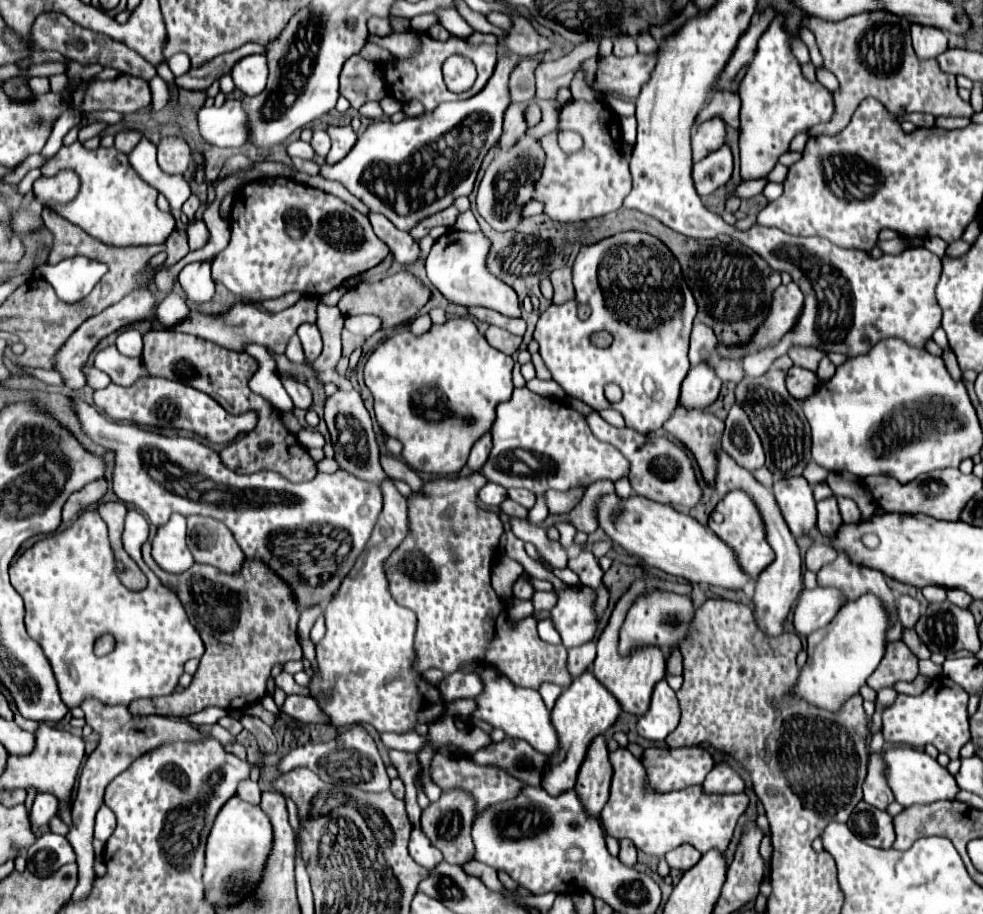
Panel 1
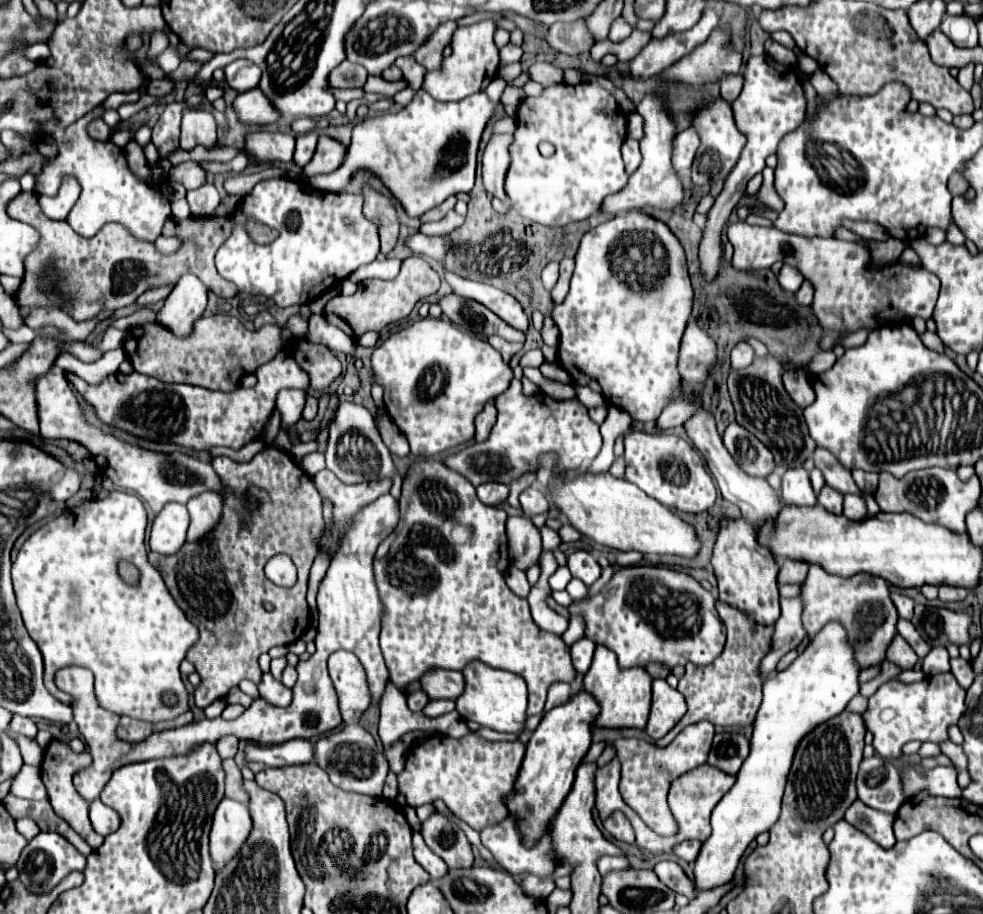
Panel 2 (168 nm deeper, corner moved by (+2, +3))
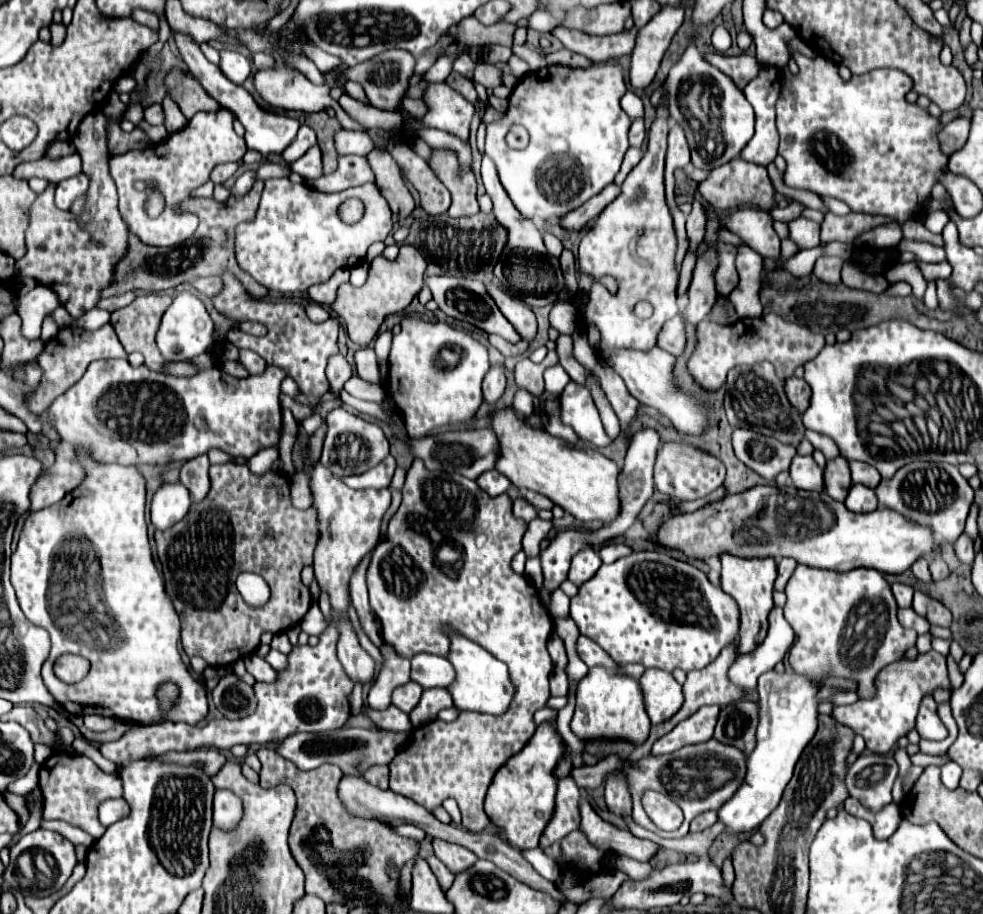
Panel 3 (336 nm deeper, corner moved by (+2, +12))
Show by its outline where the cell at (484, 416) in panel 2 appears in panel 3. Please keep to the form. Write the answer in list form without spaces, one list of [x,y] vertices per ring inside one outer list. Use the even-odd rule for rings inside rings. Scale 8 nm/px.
[[[492,366],[492,370],[486,374],[484,378],[484,402],[488,406],[494,406],[498,402],[498,398],[504,394],[504,386],[506,386],[506,376],[504,376],[504,368],[502,366]]]

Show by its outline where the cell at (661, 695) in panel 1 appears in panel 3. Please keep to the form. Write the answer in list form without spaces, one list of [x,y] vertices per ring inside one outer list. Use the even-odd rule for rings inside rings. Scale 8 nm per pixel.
[[[648,668],[648,672],[644,672],[640,678],[640,686],[644,692],[646,712],[652,724],[666,722],[684,704],[682,686],[674,680],[670,672]]]

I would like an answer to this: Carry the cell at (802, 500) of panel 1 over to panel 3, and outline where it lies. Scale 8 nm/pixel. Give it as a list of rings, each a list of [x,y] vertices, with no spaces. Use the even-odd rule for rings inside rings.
[[[794,456],[790,466],[790,480],[800,490],[822,492],[822,470],[816,466],[812,456]]]

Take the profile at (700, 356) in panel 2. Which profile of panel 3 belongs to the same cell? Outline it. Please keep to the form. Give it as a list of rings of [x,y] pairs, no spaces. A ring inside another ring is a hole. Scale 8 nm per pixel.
[[[676,316],[664,324],[658,336],[658,346],[674,356],[682,356],[686,348],[686,330],[684,330],[682,316]]]

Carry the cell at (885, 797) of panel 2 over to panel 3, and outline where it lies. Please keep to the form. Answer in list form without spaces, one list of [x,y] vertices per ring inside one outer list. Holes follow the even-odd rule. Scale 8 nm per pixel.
[[[864,752],[848,768],[846,786],[850,796],[858,798],[866,808],[880,810],[892,802],[892,786],[898,776],[894,754]]]

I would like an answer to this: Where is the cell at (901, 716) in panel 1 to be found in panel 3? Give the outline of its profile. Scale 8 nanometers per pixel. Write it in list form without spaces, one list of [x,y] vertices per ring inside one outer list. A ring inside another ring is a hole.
[[[930,650],[926,654],[920,654],[916,660],[898,660],[888,664],[876,676],[876,694],[872,698],[858,700],[850,706],[836,706],[834,718],[840,724],[850,726],[856,734],[860,734],[866,740],[866,748],[870,752],[886,754],[894,750],[898,738],[906,736],[910,730],[916,728],[916,714],[920,702],[924,700],[924,696],[932,696],[938,688],[952,690],[946,668],[946,656]]]

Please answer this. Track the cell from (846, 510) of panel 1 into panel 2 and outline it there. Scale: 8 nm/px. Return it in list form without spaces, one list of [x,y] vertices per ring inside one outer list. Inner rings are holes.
[[[844,495],[844,515],[852,521],[862,521],[868,517],[866,501],[862,495]]]

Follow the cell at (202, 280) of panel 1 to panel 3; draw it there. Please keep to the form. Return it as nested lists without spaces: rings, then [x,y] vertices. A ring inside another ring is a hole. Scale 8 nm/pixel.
[[[178,292],[162,316],[162,324],[156,334],[156,342],[166,360],[170,362],[190,360],[212,348],[212,328],[214,328],[214,322],[208,316],[202,300],[192,292]]]

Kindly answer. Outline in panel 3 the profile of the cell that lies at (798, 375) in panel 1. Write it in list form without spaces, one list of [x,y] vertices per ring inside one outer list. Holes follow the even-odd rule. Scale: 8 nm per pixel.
[[[792,376],[792,378],[786,380],[786,396],[788,396],[788,400],[792,402],[792,406],[796,410],[804,412],[808,408],[810,394],[812,394],[812,390],[810,390],[810,386],[802,378]]]

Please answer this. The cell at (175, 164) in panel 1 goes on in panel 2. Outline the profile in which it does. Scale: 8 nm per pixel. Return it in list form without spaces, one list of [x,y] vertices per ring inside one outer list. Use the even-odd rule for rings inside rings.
[[[193,95],[183,102],[173,102],[166,105],[164,113],[160,115],[158,123],[152,127],[152,143],[158,147],[162,159],[166,159],[176,147],[181,132],[182,110],[188,107],[195,107],[201,101],[200,95]]]

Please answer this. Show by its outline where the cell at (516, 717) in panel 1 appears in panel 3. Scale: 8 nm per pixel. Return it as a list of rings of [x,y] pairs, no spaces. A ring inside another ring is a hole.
[[[446,630],[446,634],[450,634],[448,660],[452,662],[452,666],[456,670],[456,680],[448,686],[448,692],[454,698],[454,706],[458,710],[502,716],[508,710],[508,706],[512,704],[512,698],[514,698],[514,692],[516,692],[512,682],[510,682],[508,666],[504,662],[496,660],[496,656],[492,656],[480,644],[476,644],[476,642],[464,638],[464,636],[452,634],[452,630]]]

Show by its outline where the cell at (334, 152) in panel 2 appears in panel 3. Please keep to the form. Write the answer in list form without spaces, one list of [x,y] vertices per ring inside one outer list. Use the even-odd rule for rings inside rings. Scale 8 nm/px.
[[[312,146],[300,160],[290,164],[292,172],[298,172],[302,178],[310,180],[310,178],[320,178],[324,174],[322,168],[322,152],[318,146]]]

